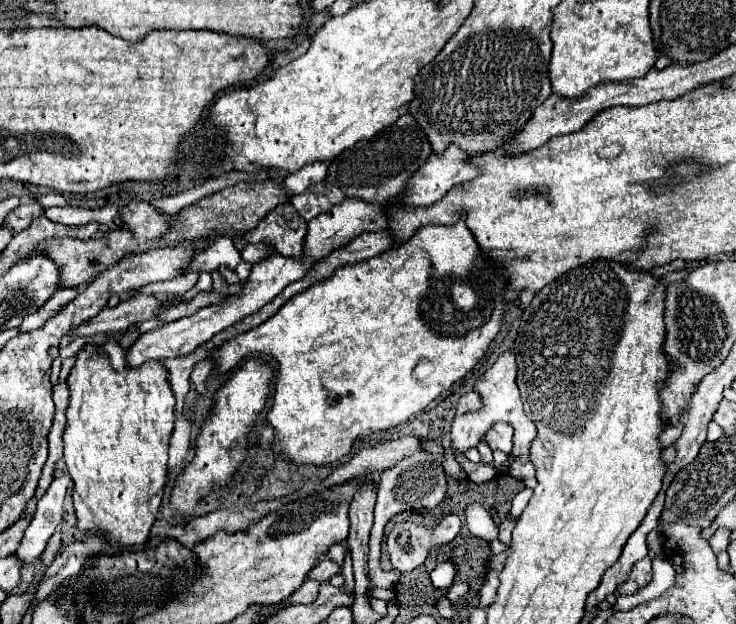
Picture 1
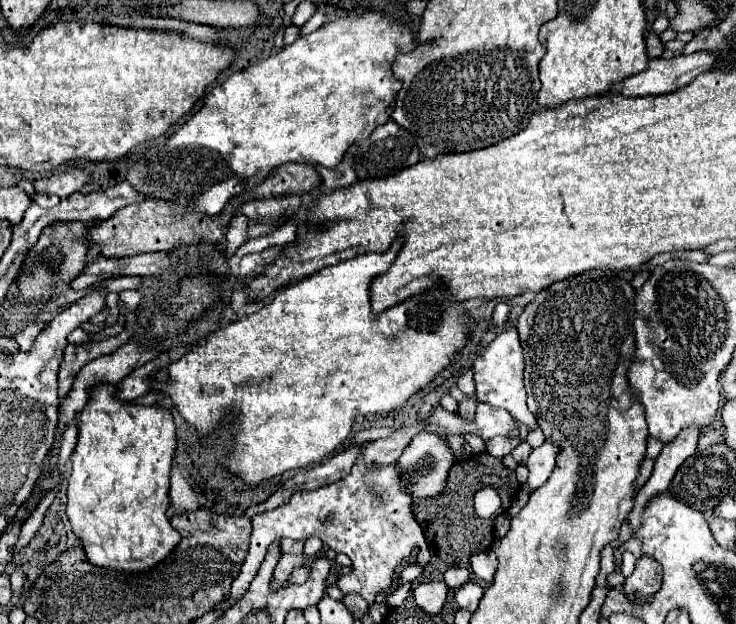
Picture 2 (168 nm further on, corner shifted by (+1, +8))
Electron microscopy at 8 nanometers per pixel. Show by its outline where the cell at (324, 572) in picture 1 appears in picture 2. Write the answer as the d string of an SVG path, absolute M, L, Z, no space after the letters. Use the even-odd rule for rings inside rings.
M297 567L297 569L293 569L293 573L289 575L289 579L287 579L287 583L283 583L281 587L285 587L285 585L301 585L301 583L305 583L305 579L309 577L309 567Z

